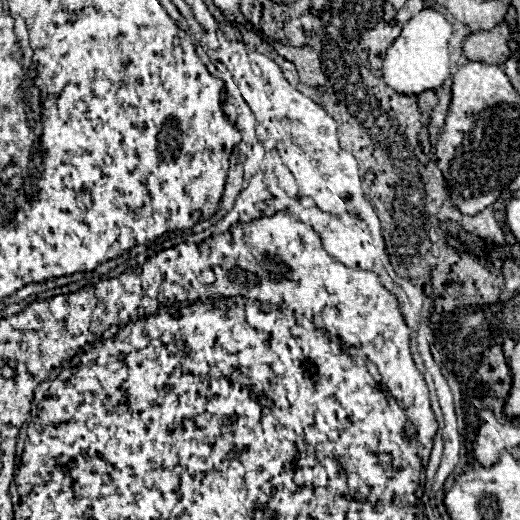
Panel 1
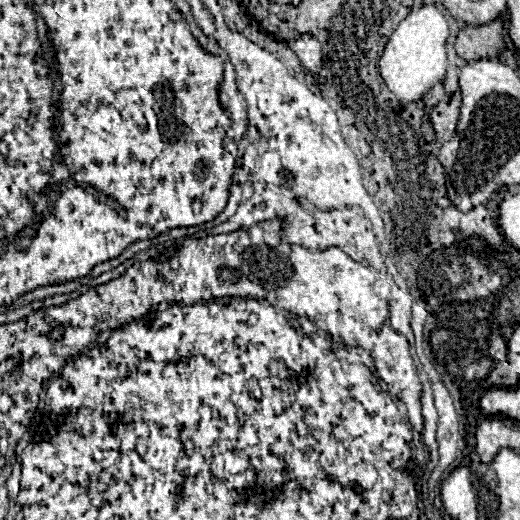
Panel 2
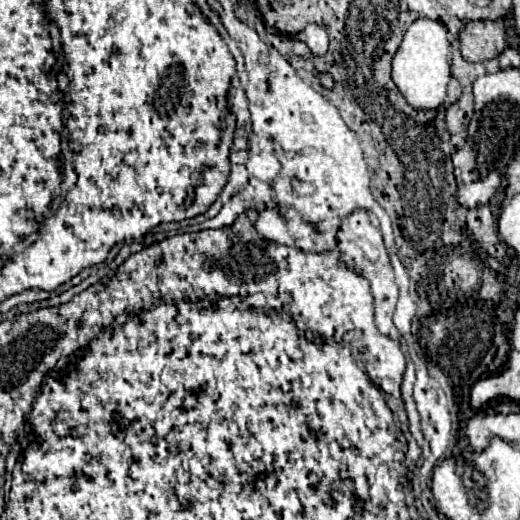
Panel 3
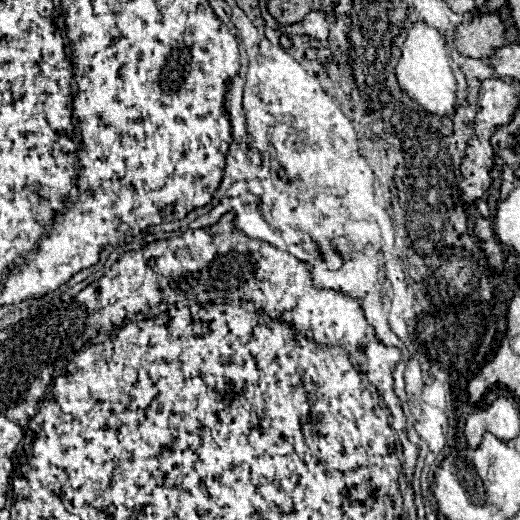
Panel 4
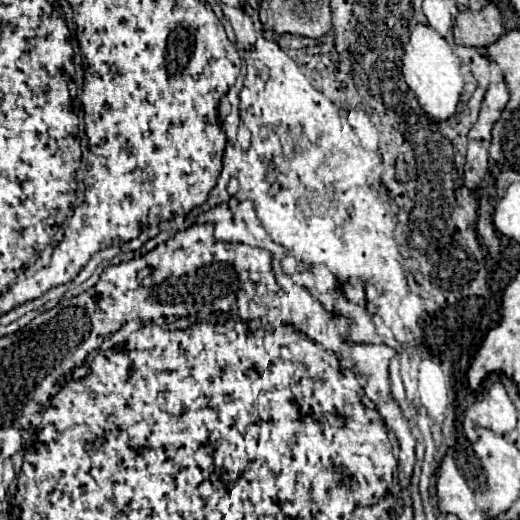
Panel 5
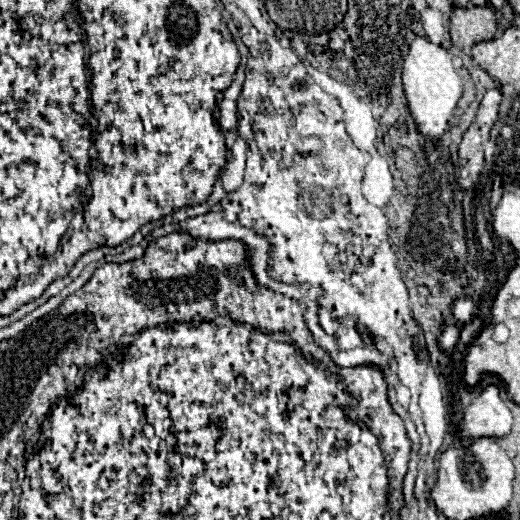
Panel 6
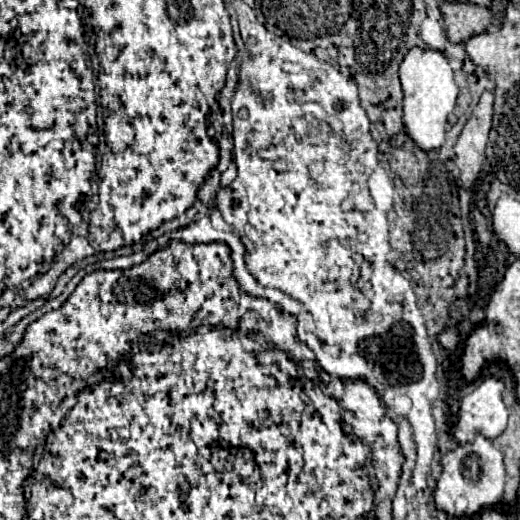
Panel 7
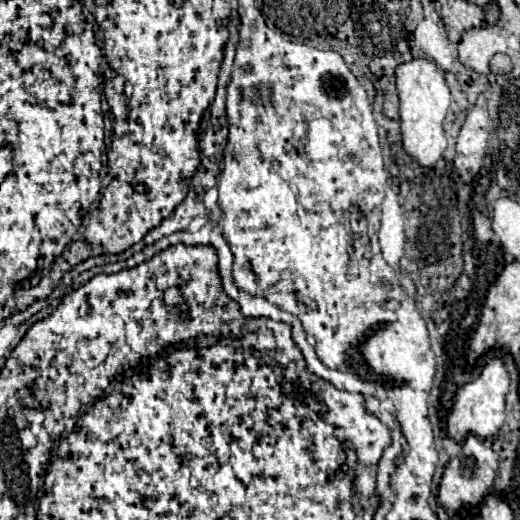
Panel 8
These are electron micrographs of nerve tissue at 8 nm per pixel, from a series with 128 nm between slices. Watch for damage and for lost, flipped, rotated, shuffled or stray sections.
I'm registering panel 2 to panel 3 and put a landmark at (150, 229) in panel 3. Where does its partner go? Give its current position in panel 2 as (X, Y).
(157, 234)

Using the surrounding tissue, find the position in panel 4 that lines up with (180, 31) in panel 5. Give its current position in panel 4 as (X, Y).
(182, 26)

